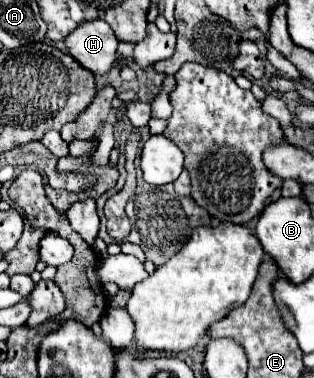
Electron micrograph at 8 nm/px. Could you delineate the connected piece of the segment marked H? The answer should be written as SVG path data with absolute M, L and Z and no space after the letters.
M103 20L85 22L65 38L69 54L93 74L107 74L117 62L119 40Z

